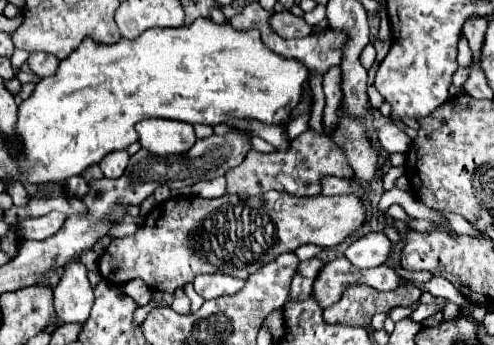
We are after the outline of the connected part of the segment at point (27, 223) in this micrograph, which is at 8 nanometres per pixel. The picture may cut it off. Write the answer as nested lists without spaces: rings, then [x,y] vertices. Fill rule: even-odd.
[[[49,212],[39,218],[27,218],[19,222],[19,232],[25,240],[45,240],[57,234],[57,230],[61,230],[65,218],[67,216],[61,212]]]

